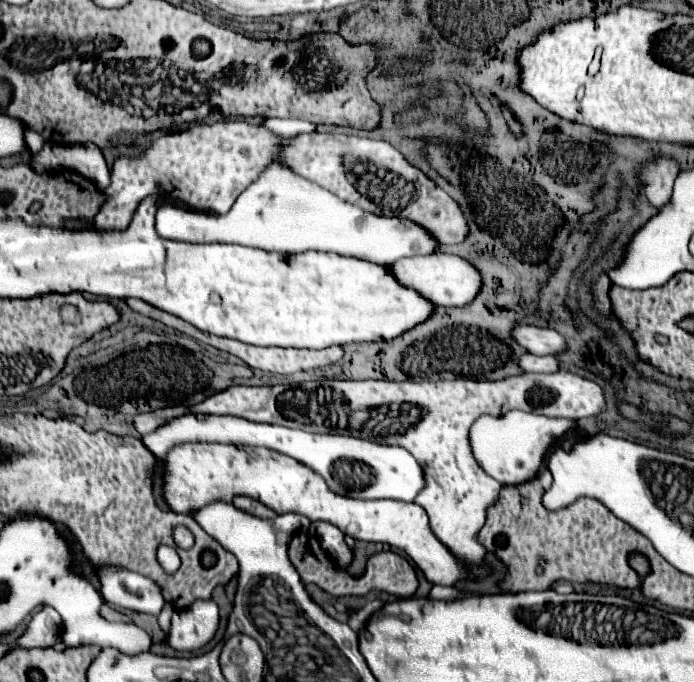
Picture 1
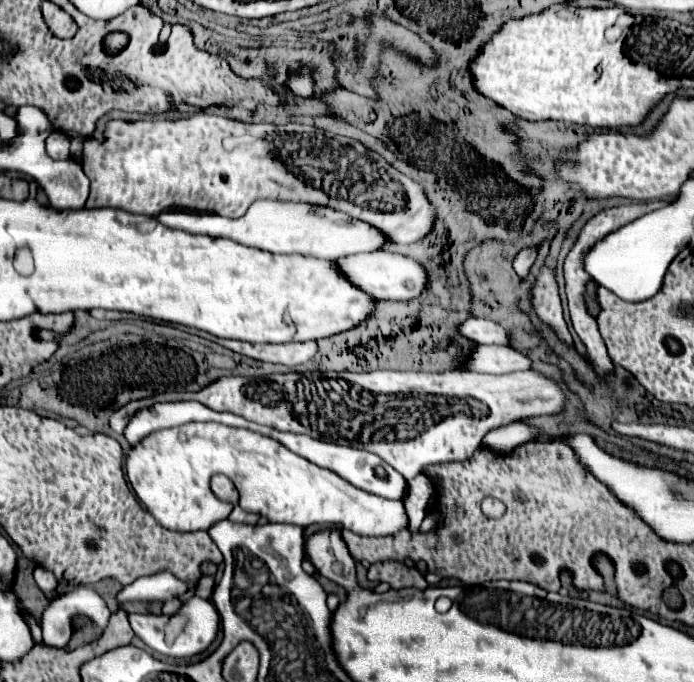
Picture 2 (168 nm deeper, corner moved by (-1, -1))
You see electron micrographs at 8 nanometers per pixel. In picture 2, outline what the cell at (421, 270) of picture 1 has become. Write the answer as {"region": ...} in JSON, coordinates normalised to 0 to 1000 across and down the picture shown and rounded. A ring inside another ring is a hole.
{"region":[[[545,368],[545,371],[519,371],[510,377],[499,377],[496,383],[484,383],[490,394],[516,418],[519,424],[527,424],[527,430],[545,435],[545,438],[568,438],[568,441],[591,441],[605,435],[617,421],[617,397],[614,391],[591,377],[582,377],[576,371],[562,368]]]}

